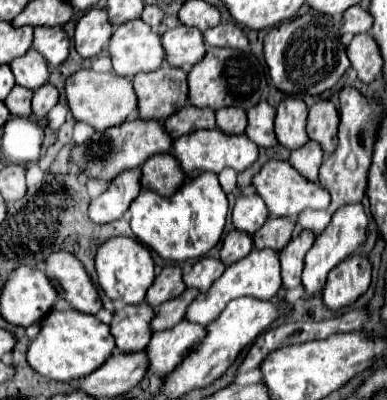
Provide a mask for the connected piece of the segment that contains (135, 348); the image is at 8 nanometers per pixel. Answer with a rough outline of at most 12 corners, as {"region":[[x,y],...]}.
{"region":[[115,304],[109,324],[121,352],[141,352],[151,340],[153,308]]}

